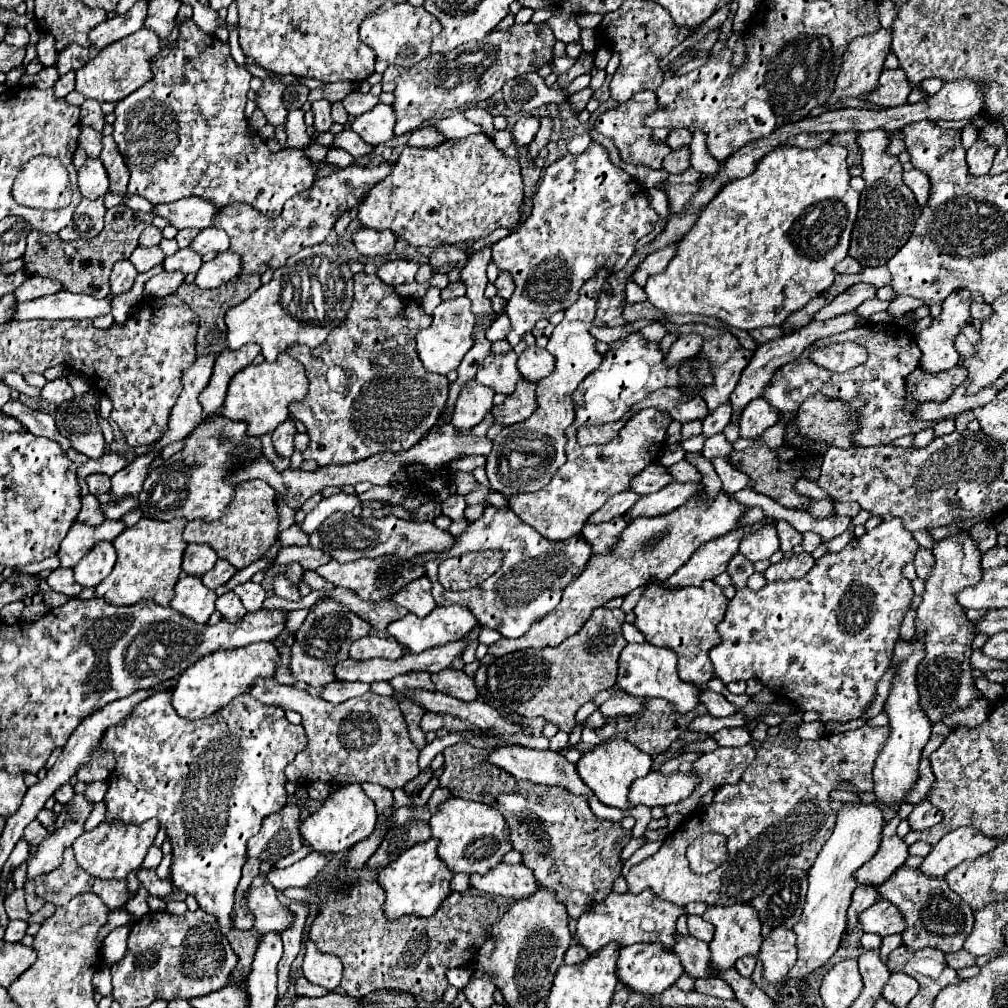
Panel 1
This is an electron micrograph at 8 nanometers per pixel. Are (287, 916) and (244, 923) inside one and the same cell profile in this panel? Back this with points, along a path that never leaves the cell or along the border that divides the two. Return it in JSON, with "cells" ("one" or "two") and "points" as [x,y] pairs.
{"cells":"two","points":[[248,890],[249,894],[247,897],[247,904],[248,910],[254,914],[254,929]]}

